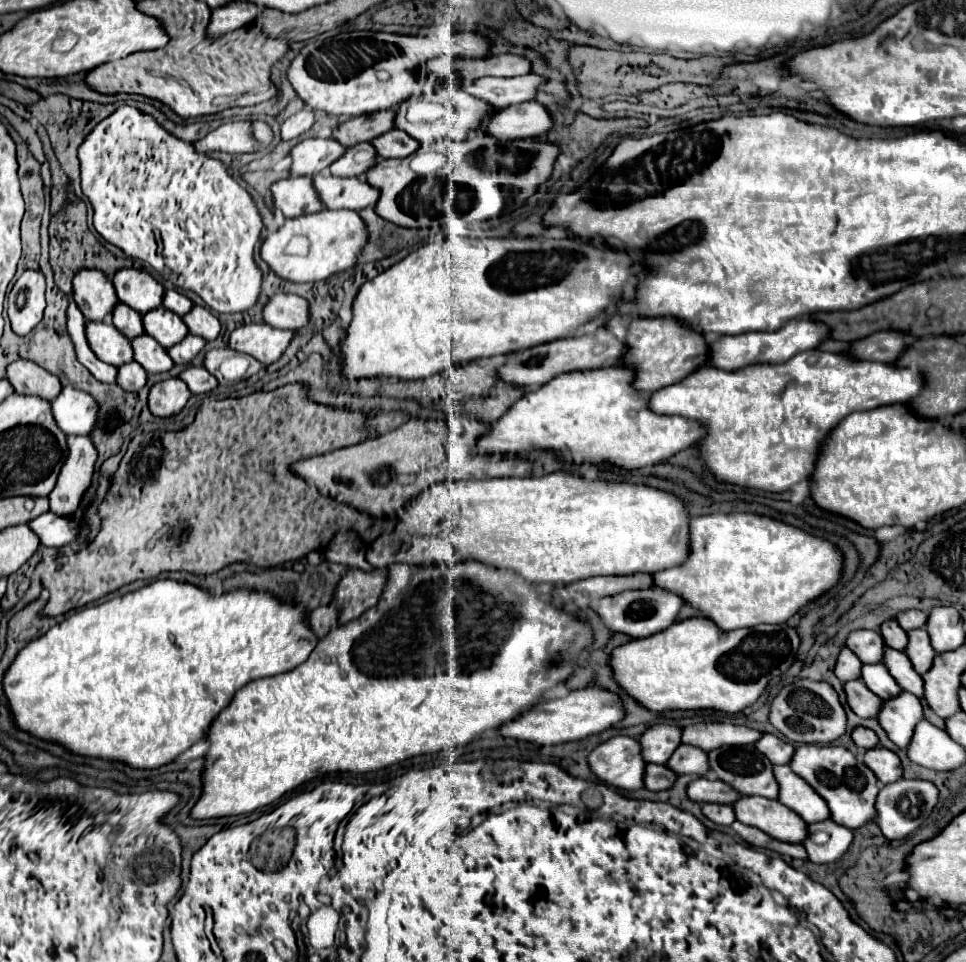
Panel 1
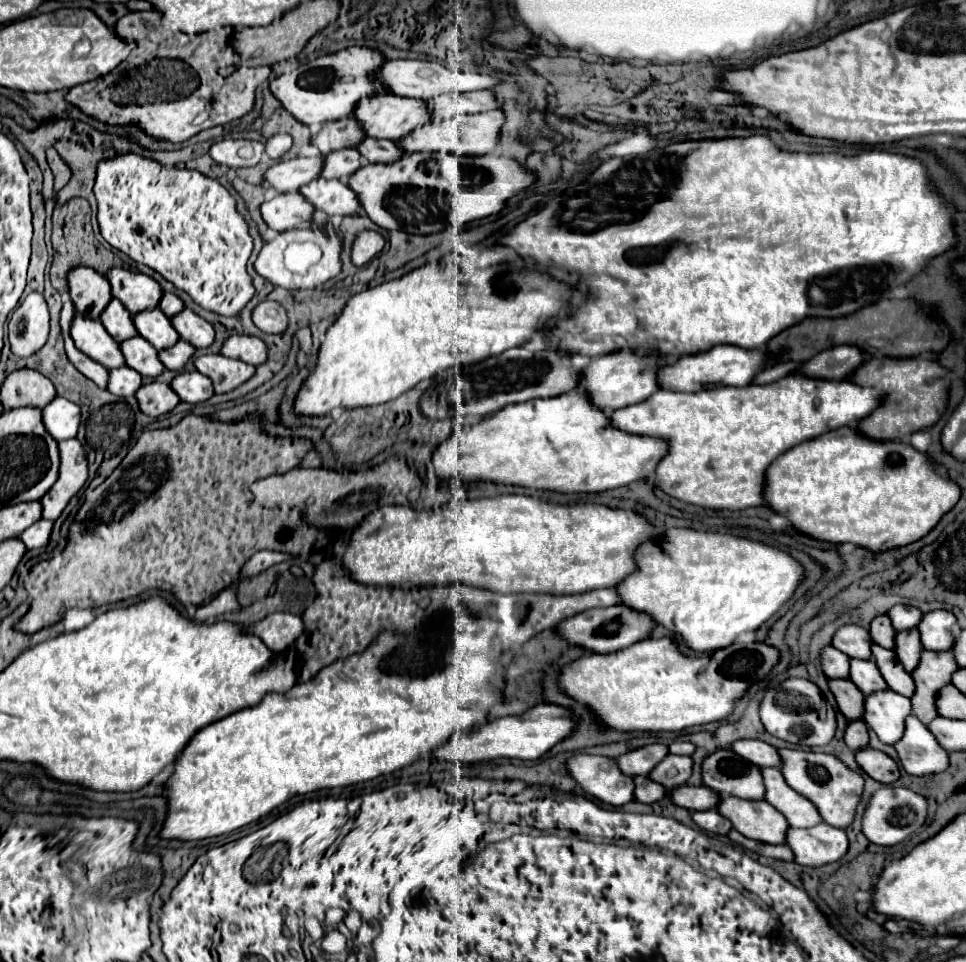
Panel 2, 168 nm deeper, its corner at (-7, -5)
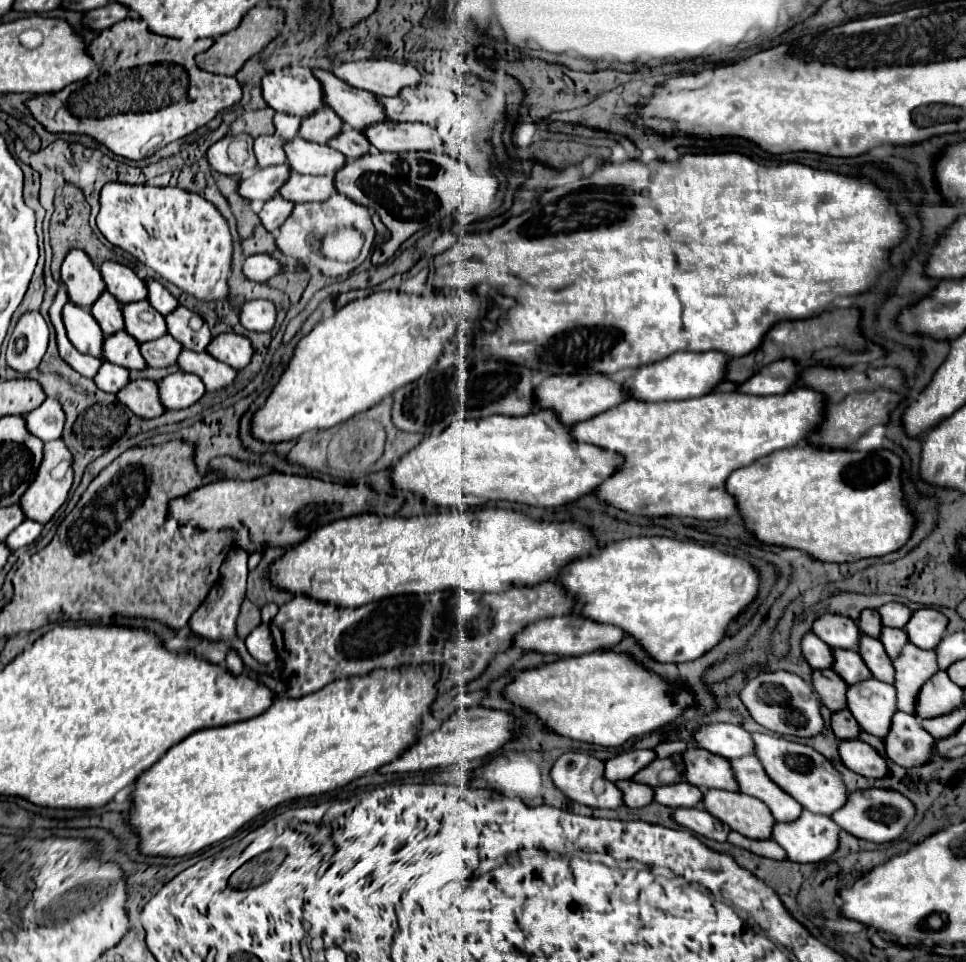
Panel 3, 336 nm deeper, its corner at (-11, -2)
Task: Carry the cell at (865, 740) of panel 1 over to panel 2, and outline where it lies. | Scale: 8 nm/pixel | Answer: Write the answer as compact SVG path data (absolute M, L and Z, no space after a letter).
M862 719L848 723L848 727L844 731L844 743L854 751L868 747L868 727L864 725Z

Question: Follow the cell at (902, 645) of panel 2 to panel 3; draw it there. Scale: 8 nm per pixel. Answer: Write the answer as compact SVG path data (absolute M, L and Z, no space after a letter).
M882 628L880 640L888 652L890 658L900 654L900 648L904 648L904 644L908 644L908 634L904 630L896 630L896 628Z

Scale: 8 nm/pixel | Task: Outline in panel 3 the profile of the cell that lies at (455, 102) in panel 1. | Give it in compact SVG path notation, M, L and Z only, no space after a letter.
M314 70L314 76L322 82L324 102L354 130L364 130L364 124L386 120L384 108L380 108L380 96L352 88L326 70Z

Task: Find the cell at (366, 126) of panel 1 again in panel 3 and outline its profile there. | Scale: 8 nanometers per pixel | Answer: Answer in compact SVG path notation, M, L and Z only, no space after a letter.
M322 108L316 114L302 120L298 134L308 142L326 144L328 140L332 140L332 136L340 134L342 124L344 122L336 116L336 112L332 112L332 108Z

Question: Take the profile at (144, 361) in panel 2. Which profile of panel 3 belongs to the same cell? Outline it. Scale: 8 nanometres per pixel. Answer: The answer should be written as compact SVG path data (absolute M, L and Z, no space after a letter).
M118 332L104 340L104 360L128 370L148 368L148 364L144 364L144 356L140 356L140 342L132 340L128 332Z

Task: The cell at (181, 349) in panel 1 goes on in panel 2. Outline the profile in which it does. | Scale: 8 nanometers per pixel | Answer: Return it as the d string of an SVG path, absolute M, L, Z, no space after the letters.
M178 341L178 343L174 343L172 347L168 347L168 349L164 349L164 351L158 351L158 357L160 357L160 363L162 363L166 369L180 371L194 353L196 353L194 347L188 347L188 343Z

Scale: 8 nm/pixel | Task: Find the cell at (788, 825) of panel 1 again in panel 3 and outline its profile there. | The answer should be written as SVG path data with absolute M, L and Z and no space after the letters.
M706 790L704 804L712 816L746 838L772 838L772 824L776 824L776 820L764 802L744 792Z

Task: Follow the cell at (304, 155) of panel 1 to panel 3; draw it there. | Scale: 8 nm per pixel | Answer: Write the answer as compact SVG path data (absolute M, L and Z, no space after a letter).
M288 164L262 168L262 170L254 172L252 176L240 180L238 192L246 200L264 200L266 202L278 194L280 184L284 184L284 180L288 180L290 172L292 172L292 168L288 168Z

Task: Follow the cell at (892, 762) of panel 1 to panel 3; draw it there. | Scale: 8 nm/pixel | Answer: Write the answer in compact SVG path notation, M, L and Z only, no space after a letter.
M844 740L840 742L838 752L842 762L856 774L862 774L870 780L884 778L888 774L886 760L876 752L876 748L862 740Z

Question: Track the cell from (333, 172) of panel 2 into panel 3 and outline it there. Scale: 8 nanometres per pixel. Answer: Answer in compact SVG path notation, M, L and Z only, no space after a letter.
M294 138L286 146L286 156L290 160L290 168L298 174L330 174L334 176L344 164L346 158L342 152L336 152L328 144L308 142L304 138Z

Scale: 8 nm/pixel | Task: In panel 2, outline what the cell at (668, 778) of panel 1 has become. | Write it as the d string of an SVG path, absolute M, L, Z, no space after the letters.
M648 777L634 779L634 801L656 803L656 801L664 799L664 795L666 795L666 791L664 791L664 787L660 787L660 783L650 781Z

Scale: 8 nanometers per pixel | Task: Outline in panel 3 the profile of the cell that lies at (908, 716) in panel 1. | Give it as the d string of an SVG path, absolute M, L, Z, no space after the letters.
M864 680L848 688L848 710L868 734L884 738L896 714L896 688L880 680Z

